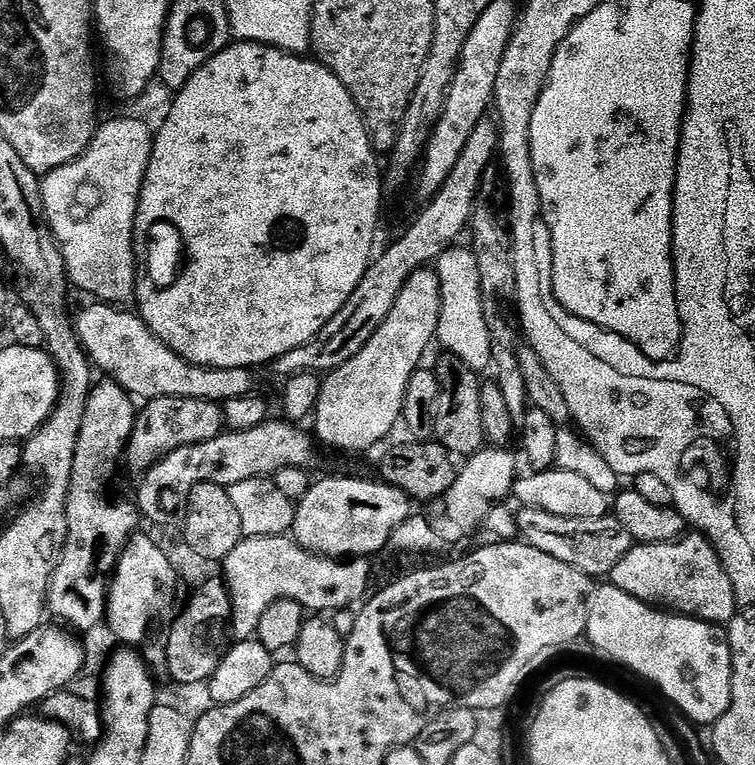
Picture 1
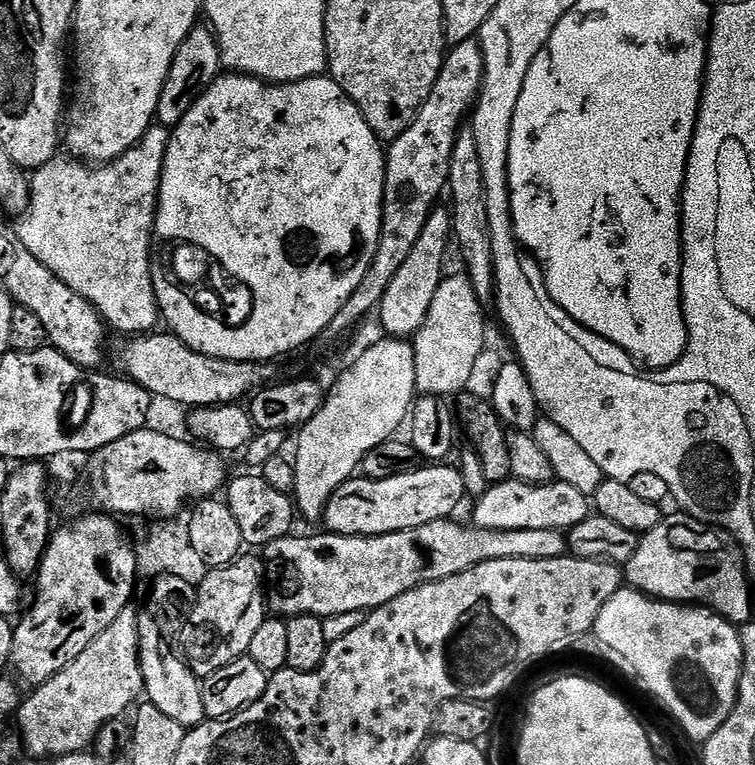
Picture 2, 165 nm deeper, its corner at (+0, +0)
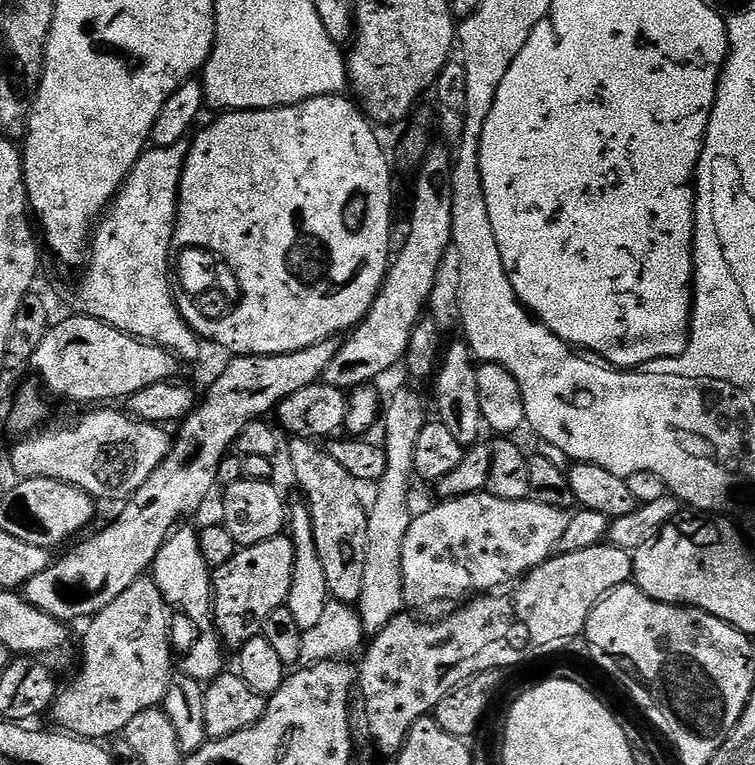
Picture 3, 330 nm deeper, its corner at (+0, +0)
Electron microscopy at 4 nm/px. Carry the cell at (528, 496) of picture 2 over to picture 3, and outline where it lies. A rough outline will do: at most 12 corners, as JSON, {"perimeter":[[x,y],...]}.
{"perimeter":[[487,490],[413,515],[409,609],[503,589],[551,560],[569,513]]}

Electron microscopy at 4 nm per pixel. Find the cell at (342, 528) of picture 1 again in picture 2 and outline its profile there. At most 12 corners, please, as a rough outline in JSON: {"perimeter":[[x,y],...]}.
{"perimeter":[[459,467],[350,479],[323,527],[381,536],[455,517]]}

